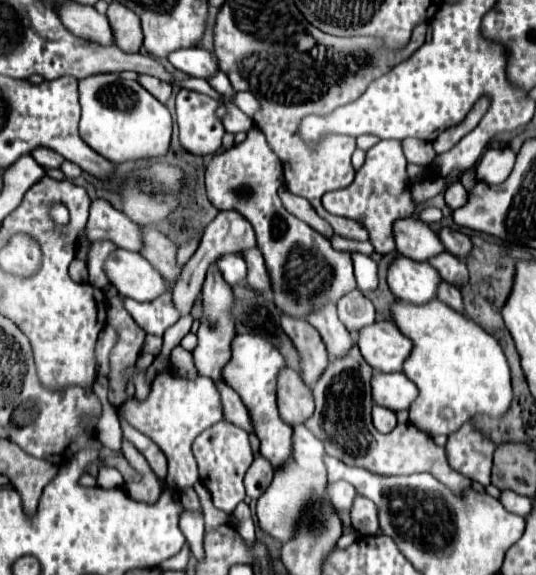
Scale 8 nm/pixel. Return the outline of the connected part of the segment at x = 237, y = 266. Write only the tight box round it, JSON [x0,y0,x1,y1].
[217,253,247,285]

